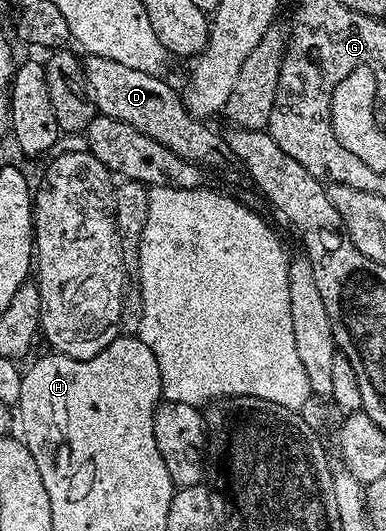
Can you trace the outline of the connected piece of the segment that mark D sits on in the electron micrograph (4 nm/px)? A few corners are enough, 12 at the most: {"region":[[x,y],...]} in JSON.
{"region":[[96,54],[82,63],[99,114],[198,166],[236,165],[226,137],[160,75]]}

